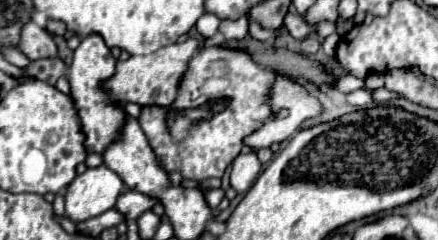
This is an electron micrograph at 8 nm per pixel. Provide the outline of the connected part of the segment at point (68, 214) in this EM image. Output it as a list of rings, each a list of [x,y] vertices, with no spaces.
[[[104,164],[98,168],[88,168],[84,174],[78,174],[64,194],[64,218],[74,224],[94,218],[110,208],[114,208],[124,182],[116,172]]]

